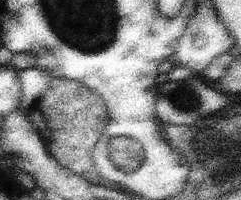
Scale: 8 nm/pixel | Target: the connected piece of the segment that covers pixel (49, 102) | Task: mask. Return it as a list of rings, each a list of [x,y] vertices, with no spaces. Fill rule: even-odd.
[[[52,78],[47,92],[28,111],[34,125],[48,142],[51,154],[63,168],[80,174],[89,182],[101,184],[93,153],[99,137],[108,125],[108,110],[102,96],[72,78]]]

